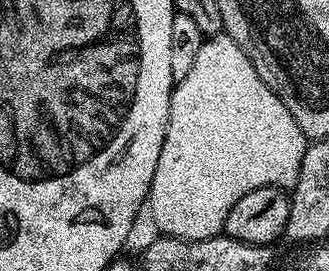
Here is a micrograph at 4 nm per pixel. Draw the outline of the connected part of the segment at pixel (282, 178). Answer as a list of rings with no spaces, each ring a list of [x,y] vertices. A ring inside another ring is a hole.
[[[224,33],[210,35],[199,49],[198,55],[195,56],[195,61],[191,64],[187,77],[176,80],[173,88],[169,106],[169,124],[163,141],[163,149],[159,153],[159,165],[155,169],[155,177],[151,181],[147,211],[153,214],[153,223],[161,230],[158,232],[162,236],[174,239],[214,239],[215,236],[224,232],[227,213],[231,213],[231,209],[235,206],[235,201],[239,201],[239,197],[247,197],[247,193],[264,187],[292,189],[296,185],[299,169],[303,165],[306,146],[307,137],[299,129],[295,117],[291,117],[287,105],[283,105],[281,98],[265,84],[263,77],[259,77],[259,73],[255,73],[255,65],[247,57],[244,49],[230,35]]]

